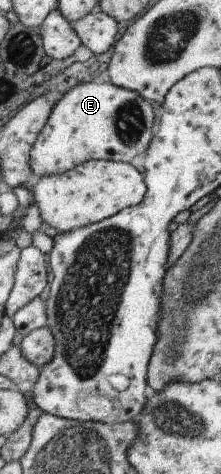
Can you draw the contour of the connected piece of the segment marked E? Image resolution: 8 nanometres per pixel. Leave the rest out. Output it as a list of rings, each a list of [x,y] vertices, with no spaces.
[[[81,82],[59,97],[51,117],[33,146],[30,166],[39,178],[44,175],[70,172],[77,165],[92,159],[130,163],[133,158],[142,160],[154,141],[158,108],[137,92],[116,86],[113,82]]]

